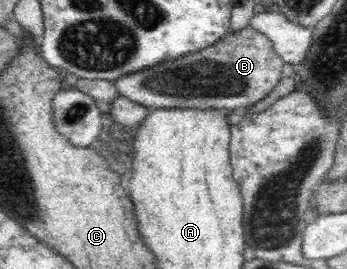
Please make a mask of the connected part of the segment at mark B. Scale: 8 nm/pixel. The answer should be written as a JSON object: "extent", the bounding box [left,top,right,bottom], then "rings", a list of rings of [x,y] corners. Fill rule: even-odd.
{"extent":[113,26,285,109],"rings":[[[251,26],[237,31],[229,28],[215,45],[173,59],[115,78],[113,84],[121,96],[151,109],[245,109],[277,86],[285,64],[271,41]]]}

